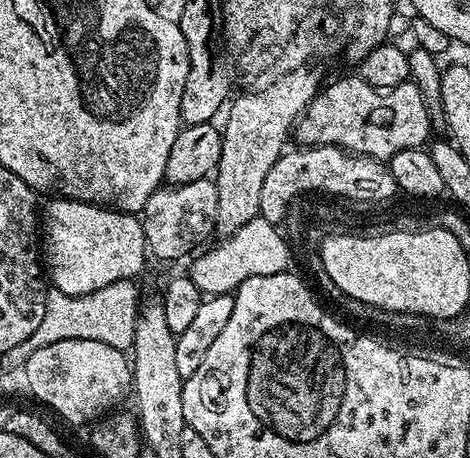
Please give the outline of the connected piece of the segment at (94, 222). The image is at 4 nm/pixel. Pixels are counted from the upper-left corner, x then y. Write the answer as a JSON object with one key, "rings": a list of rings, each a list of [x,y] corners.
{"rings":[[[81,200],[49,201],[42,208],[42,264],[55,291],[85,296],[120,280],[139,277],[146,256],[144,225],[139,215],[99,208]]]}

